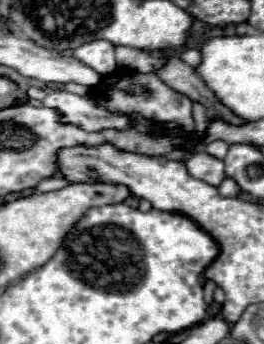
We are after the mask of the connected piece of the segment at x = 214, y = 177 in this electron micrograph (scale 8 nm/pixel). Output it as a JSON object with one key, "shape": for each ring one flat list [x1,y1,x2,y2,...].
{"shape":[[199,151,195,155,191,155,187,161,183,161,189,175,201,181,207,181,209,185,219,185,225,179,223,173,223,163,211,155,207,155,205,151]]}

